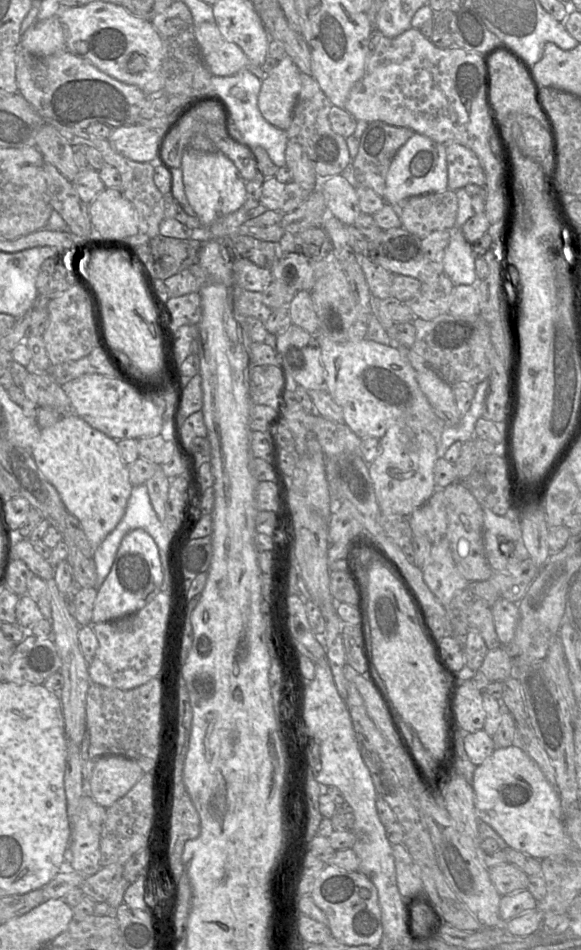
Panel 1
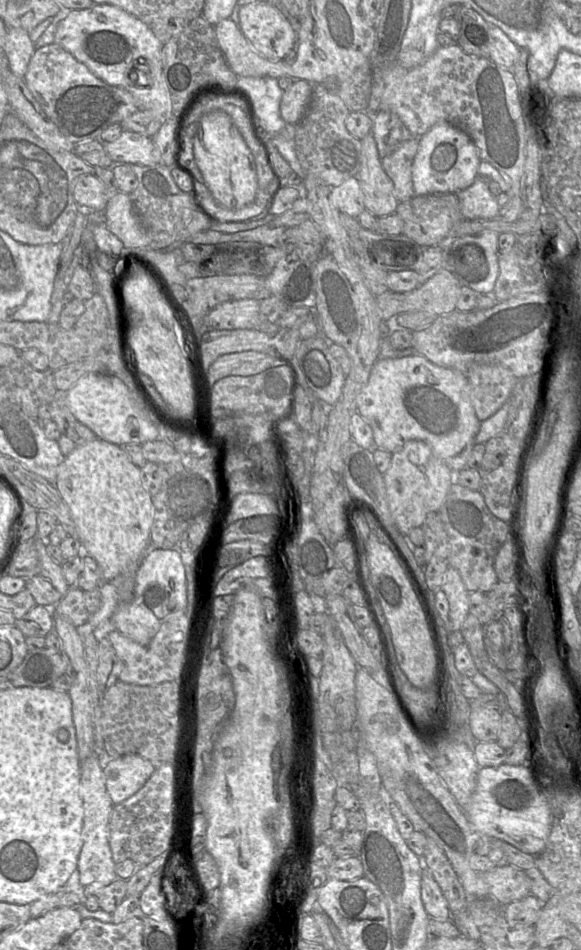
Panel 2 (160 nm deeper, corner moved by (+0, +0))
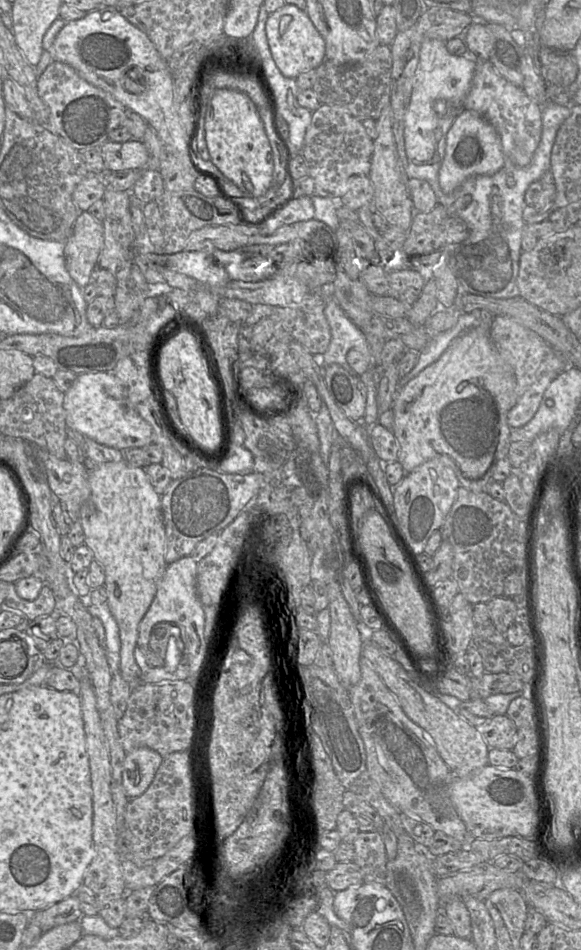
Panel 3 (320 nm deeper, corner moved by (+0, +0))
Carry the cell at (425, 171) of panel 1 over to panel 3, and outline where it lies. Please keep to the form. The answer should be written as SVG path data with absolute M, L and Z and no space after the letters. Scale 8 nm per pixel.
M461 109L456 113L455 120L446 135L445 150L439 169L439 184L444 193L451 193L466 179L476 175L492 175L506 165L501 142L495 128L475 111Z

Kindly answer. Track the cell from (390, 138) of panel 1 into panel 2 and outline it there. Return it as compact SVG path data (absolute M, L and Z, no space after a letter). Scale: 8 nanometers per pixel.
M419 138L403 142L390 154L381 158L382 166L391 179L399 202L411 199L414 194L412 164L419 146Z

